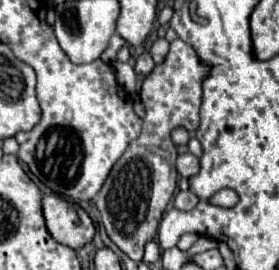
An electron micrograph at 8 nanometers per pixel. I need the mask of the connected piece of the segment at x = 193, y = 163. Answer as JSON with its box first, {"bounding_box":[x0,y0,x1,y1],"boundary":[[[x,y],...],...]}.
{"bounding_box":[177,153,199,177],"boundary":[[[185,153],[185,155],[179,155],[177,157],[177,171],[181,177],[191,177],[191,175],[197,175],[199,173],[199,159],[191,153]]]}

